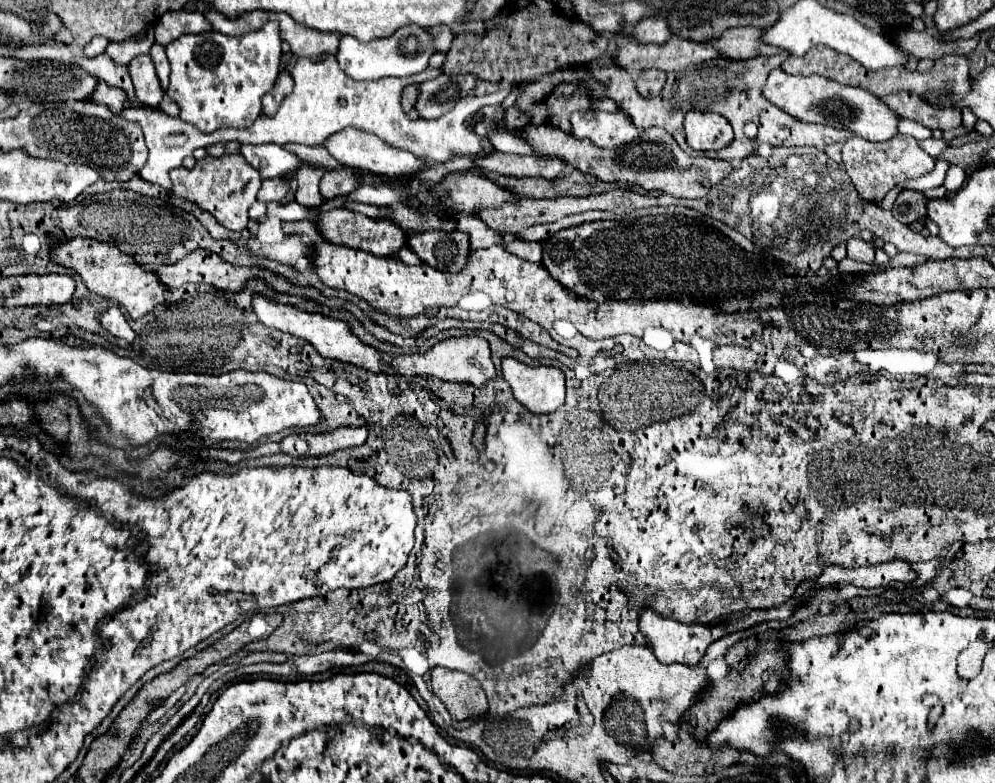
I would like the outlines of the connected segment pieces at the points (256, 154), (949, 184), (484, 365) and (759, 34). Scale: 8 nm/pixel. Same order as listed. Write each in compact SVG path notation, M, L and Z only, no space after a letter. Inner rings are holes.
M261 144L261 146L241 146L241 154L247 158L251 166L259 170L263 178L275 178L275 176L285 176L289 170L299 166L301 162L295 154L287 152L281 146L275 144Z
M949 166L943 186L945 186L949 192L957 192L957 190L965 184L965 180L967 180L965 168L961 168L961 166Z
M465 336L465 338L449 338L437 342L431 350L425 354L411 354L393 358L393 368L403 376L435 376L445 382L459 382L459 384L471 384L475 388L487 386L491 380L495 380L495 368L489 354L489 344L485 338L477 336Z
M745 26L745 28L733 28L725 32L723 38L713 40L713 46L725 52L727 56L741 58L741 60L757 58L757 56L773 56L783 52L771 44L765 44L761 38L763 38L763 30Z

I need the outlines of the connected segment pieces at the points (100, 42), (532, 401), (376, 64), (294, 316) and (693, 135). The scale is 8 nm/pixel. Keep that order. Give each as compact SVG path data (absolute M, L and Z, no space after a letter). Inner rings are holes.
M97 36L97 38L93 38L85 48L83 48L83 54L85 56L89 56L89 58L93 58L93 56L97 56L97 54L103 54L105 52L105 48L107 48L107 44L109 44L109 40L103 36Z
M505 358L501 366L515 400L533 414L549 414L565 404L565 376L555 366L527 366Z
M415 24L399 28L393 36L389 38L379 38L371 42L359 42L353 36L341 36L339 42L339 52L337 52L337 62L341 70L351 76L353 80L379 80L385 76L413 76L423 72L429 66L429 58L435 54L435 48L431 44L431 34L425 28L417 28ZM409 40L409 56L403 52L403 44Z
M255 296L253 300L253 310L255 314L259 316L259 320L265 324L265 326L271 326L271 328L277 328L281 332L287 332L291 336L297 336L297 338L303 338L307 344L311 344L319 356L323 358L329 358L329 360L339 360L339 362L345 362L345 364L353 364L357 368L363 368L363 370L369 370L373 372L373 366L371 366L371 348L363 342L359 342L349 326L343 322L343 320L335 320L335 318L327 318L323 314L309 314L309 312L301 312L299 308L295 306L285 306L285 304L275 304L275 302L269 302L267 298L263 296Z
M687 112L685 134L693 150L721 150L733 140L731 124L723 116L707 112Z

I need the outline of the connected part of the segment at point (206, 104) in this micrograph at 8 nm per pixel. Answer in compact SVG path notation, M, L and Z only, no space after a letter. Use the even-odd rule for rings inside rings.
M267 22L257 32L225 36L221 32L183 34L165 46L171 62L167 94L179 104L181 118L203 132L219 126L247 128L261 114L261 98L275 84L281 60L279 26Z

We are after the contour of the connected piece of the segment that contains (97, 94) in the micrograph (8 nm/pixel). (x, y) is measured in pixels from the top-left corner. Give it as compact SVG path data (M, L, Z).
M99 82L97 90L91 96L91 100L97 100L99 104L109 106L115 114L121 114L121 110L125 108L125 102L127 102L127 94L123 90L119 90L119 88L107 86L105 82Z

